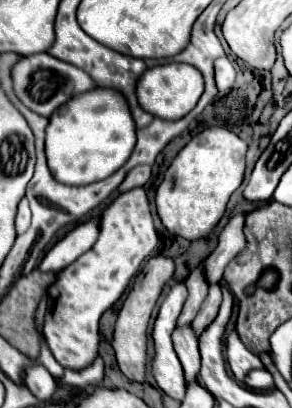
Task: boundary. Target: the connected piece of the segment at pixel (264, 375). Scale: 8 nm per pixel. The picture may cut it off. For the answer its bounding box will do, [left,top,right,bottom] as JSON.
[245,369,275,391]

